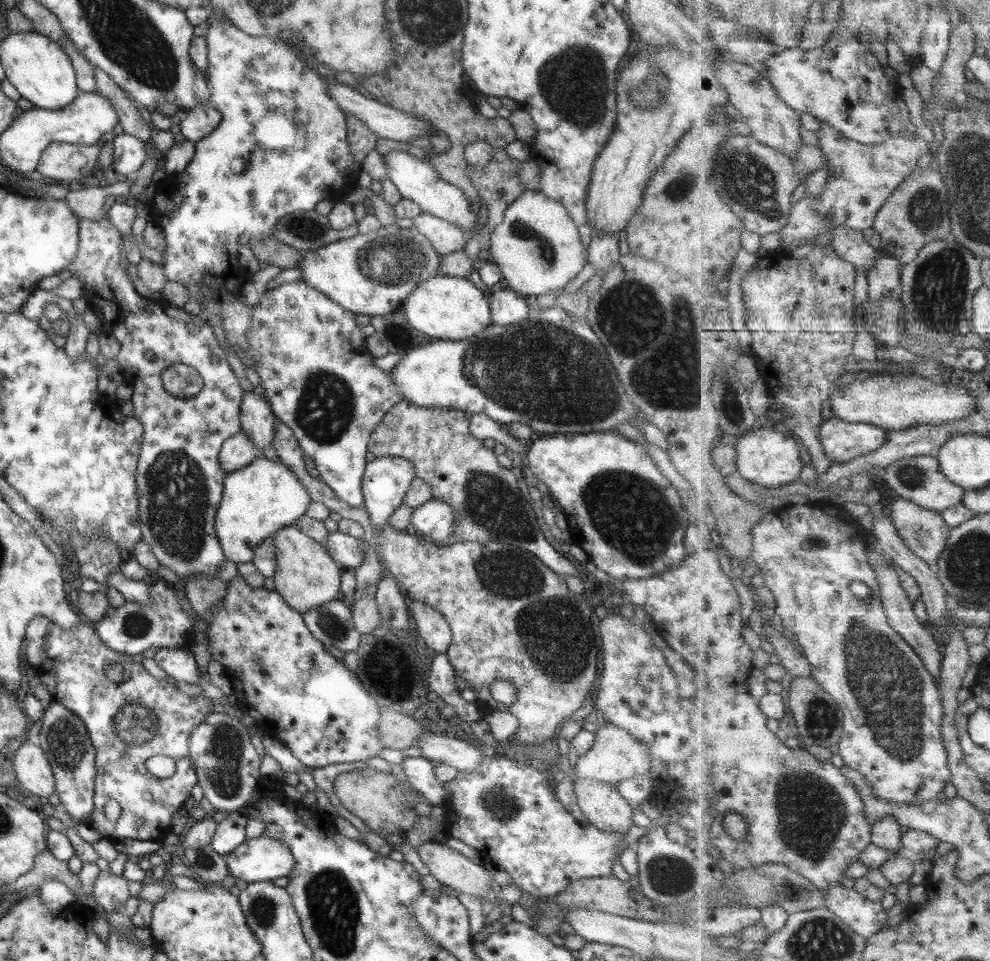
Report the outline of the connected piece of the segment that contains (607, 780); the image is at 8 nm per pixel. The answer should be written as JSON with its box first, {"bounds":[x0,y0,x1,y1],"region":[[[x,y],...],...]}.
{"bounds":[573,723,650,786],"region":[[[607,723],[599,728],[594,735],[595,738],[591,748],[576,758],[573,766],[573,777],[588,778],[588,780],[596,780],[596,782],[616,786],[621,780],[641,776],[649,770],[650,758],[648,754],[638,744],[636,738],[628,732]]]}

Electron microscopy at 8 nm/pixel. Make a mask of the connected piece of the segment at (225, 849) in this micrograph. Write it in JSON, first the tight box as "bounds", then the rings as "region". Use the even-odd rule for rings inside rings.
{"bounds":[210,810,248,856],"region":[[[239,810],[230,811],[228,816],[216,824],[210,847],[221,856],[225,856],[239,846],[245,839],[244,828],[248,818]]]}

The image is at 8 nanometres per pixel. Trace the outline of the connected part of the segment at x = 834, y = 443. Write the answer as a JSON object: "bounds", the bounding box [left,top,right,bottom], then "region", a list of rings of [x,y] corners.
{"bounds":[819,416,887,463],"region":[[[833,416],[821,424],[819,438],[833,463],[847,463],[879,451],[887,443],[887,431],[870,423],[847,422]]]}

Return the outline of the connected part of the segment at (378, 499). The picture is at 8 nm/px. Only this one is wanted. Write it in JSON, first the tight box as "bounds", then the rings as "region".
{"bounds":[361,457,413,532],"region":[[[375,457],[372,462],[366,462],[361,478],[361,491],[363,508],[367,513],[368,521],[372,526],[372,532],[381,532],[382,526],[388,522],[388,518],[402,504],[403,496],[413,481],[413,467],[409,461],[398,457]]]}

